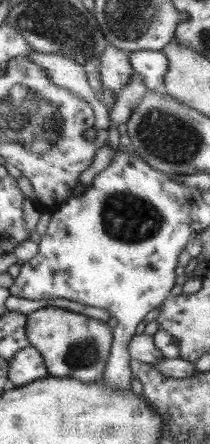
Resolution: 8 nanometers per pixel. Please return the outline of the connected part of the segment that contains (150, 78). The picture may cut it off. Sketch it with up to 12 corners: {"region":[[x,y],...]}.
{"region":[[160,51],[129,52],[132,71],[153,91],[169,67]]}

